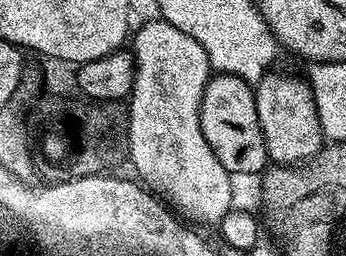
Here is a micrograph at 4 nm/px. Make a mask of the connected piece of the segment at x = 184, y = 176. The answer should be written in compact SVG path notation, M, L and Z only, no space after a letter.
M162 18L137 27L130 42L130 50L135 62L135 78L128 97L128 148L139 181L183 219L219 223L234 206L233 179L231 173L218 162L201 130L201 98L212 75L209 56L196 39Z

